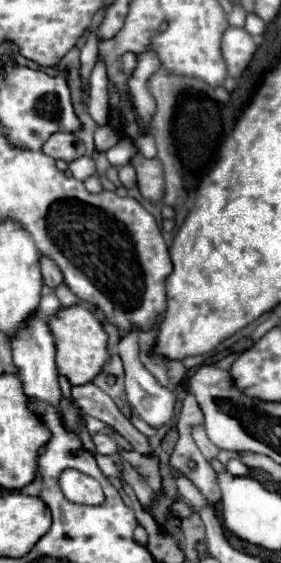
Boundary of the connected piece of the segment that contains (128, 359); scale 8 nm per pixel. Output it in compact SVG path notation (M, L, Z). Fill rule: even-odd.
M132 331L130 335L126 335L126 337L120 339L120 343L118 343L118 353L120 353L120 357L122 357L122 361L124 361L124 369L126 369L126 373L124 373L126 399L128 399L128 403L132 405L132 409L134 409L148 425L152 425L152 427L168 425L170 419L174 417L176 395L174 395L170 389L162 387L162 385L144 369L144 365L140 363L140 359L138 359L138 333L136 333L136 331Z

